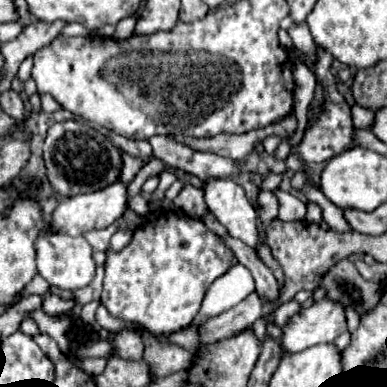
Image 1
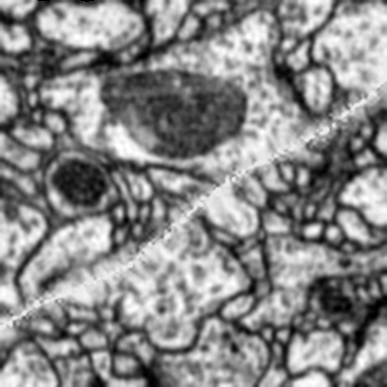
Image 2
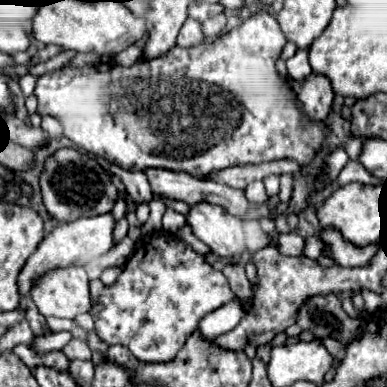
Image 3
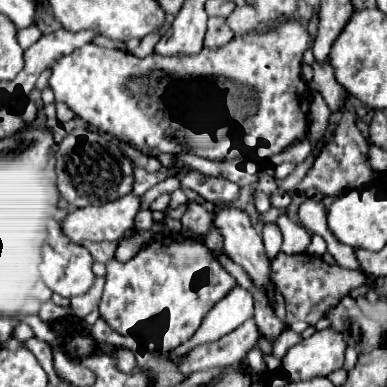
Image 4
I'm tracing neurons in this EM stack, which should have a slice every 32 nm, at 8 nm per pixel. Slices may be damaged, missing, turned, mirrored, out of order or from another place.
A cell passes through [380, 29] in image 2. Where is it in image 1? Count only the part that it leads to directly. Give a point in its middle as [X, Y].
[361, 19]

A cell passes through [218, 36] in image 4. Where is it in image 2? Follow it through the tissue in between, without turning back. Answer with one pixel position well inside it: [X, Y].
[191, 26]

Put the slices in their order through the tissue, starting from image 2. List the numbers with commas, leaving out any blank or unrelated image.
2, 3, 1, 4

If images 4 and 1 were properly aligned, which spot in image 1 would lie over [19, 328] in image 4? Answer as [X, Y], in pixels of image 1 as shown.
[22, 323]

